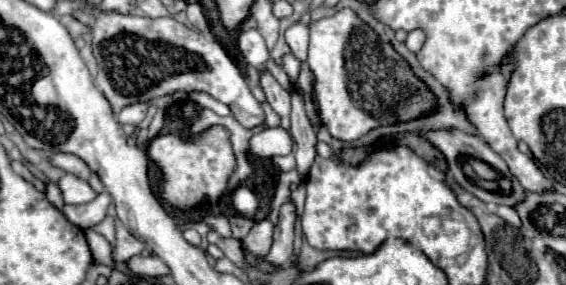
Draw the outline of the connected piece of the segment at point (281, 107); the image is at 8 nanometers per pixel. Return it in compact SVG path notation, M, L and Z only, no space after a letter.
M261 71L261 89L265 91L267 103L273 107L273 111L281 117L281 127L289 131L289 113L291 113L291 103L289 103L289 93L283 89L269 71Z

